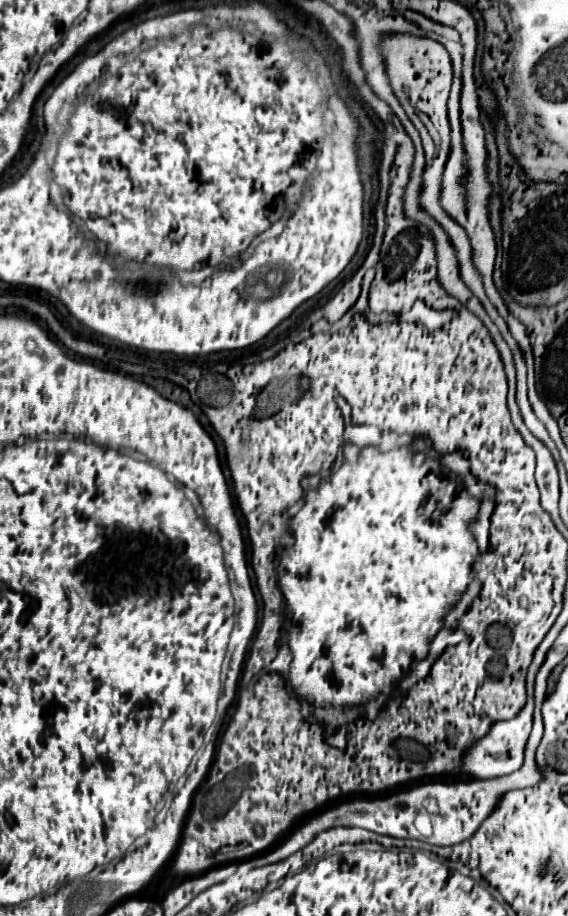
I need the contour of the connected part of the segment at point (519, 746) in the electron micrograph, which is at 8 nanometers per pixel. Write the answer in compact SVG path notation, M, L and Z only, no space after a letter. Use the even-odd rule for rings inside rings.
M528 694L528 702L516 718L506 720L506 722L496 722L490 728L488 736L480 738L480 742L476 742L464 754L462 770L476 778L496 778L496 776L504 776L504 774L512 774L512 772L520 770L520 766L524 764L524 746L532 732L532 714L534 714L534 698L532 698L532 694Z

